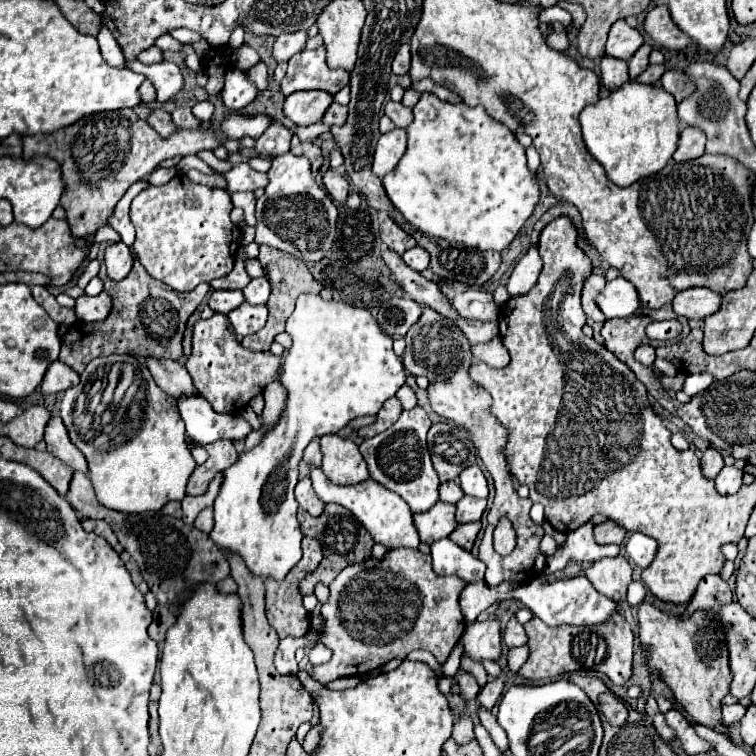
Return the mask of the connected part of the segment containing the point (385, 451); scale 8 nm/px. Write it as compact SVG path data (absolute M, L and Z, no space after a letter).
M416 406L412 410L402 412L402 416L398 418L398 422L394 426L390 426L386 432L374 436L374 438L366 438L360 444L360 452L368 464L370 476L380 482L382 486L386 486L388 490L400 494L410 510L414 514L418 512L428 512L440 498L438 498L438 474L432 468L430 462L430 452L426 446L426 434L430 428L430 418L424 412L424 408Z

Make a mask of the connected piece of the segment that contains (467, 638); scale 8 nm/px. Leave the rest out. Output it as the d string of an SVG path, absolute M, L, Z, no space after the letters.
M495 619L468 622L460 638L464 646L462 656L468 656L476 662L498 662L502 658L502 629Z

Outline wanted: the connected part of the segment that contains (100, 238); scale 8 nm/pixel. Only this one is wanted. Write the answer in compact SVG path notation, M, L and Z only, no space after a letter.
M102 228L102 230L98 230L98 232L94 234L91 245L94 243L100 244L100 242L118 242L118 240L120 240L120 236L118 236L116 230L112 230L112 228Z

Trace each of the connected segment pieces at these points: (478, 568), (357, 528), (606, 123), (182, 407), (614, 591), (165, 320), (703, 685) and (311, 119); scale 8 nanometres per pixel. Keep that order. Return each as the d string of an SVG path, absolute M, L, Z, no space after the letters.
M442 538L432 548L432 566L436 574L458 576L464 582L480 582L484 578L484 564L468 550L454 544L450 538Z
M326 504L324 512L318 518L314 518L314 516L306 514L302 508L298 508L298 522L302 526L304 536L310 536L310 538L318 540L322 544L322 552L324 552L324 560L320 562L320 566L300 582L300 592L304 596L314 594L316 584L326 584L328 586L346 566L356 564L356 562L364 562L366 558L370 558L370 550L372 550L374 542L370 540L370 534L366 532L366 528L362 528L362 524L344 506Z
M626 82L622 86L622 90L610 94L608 98L602 98L598 104L586 106L580 114L580 126L582 126L582 136L584 136L586 148L602 164L602 168L606 170L606 176L616 186L630 186L636 180L662 170L672 160L672 154L676 152L678 140L680 140L674 96L670 92L666 92L664 88L638 84L638 82Z
M202 396L178 398L178 410L186 424L188 438L200 444L212 444L214 440L244 440L252 426L240 414L220 414Z
M624 556L602 558L586 570L586 578L594 584L594 588L614 602L626 600L626 590L632 582L630 574L632 568Z
M134 260L130 274L120 280L112 282L108 278L104 261L101 261L98 277L104 282L104 292L112 298L110 316L102 322L76 322L68 328L62 336L62 352L60 362L76 370L78 374L84 372L86 364L98 356L110 354L136 354L140 358L156 358L156 360L180 360L182 358L182 338L186 330L186 322L192 312L200 306L206 292L210 290L208 284L196 286L192 292L176 292L168 288L164 282L154 280L144 266Z
M642 602L638 608L638 620L640 642L650 648L648 666L660 672L662 680L672 688L674 698L680 702L680 706L690 718L730 738L730 730L722 722L720 700L728 694L732 676L726 656L726 642L722 638L716 610L700 610L694 612L690 618L682 620L680 616L668 616L652 604Z
M306 90L306 92L294 92L284 102L284 114L296 124L296 126L310 126L322 120L324 112L332 104L334 96L324 90Z

